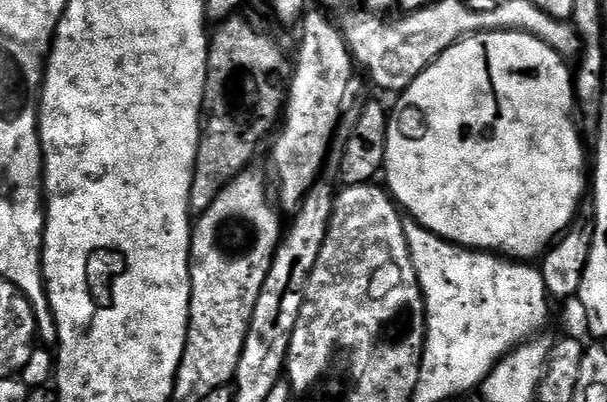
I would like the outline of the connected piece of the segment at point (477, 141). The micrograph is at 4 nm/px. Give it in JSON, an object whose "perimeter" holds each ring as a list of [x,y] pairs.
{"perimeter":[[[487,30],[483,34],[471,34],[450,46],[396,98],[399,99],[395,102],[395,110],[393,106],[387,120],[387,143],[381,174],[384,179],[387,177],[385,186],[391,197],[414,221],[451,242],[476,250],[498,252],[512,260],[538,259],[564,230],[571,227],[580,213],[579,201],[583,193],[589,190],[589,154],[583,151],[583,138],[577,125],[572,67],[560,54],[553,52],[549,44],[537,40],[532,34],[522,34],[516,30]]]}

